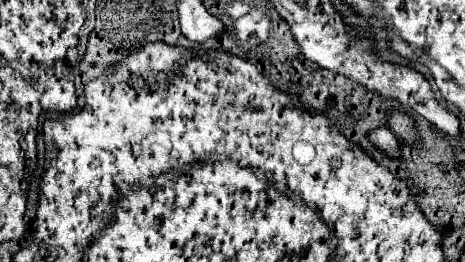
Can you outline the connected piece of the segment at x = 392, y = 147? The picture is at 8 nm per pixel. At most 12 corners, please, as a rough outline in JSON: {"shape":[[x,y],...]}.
{"shape":[[374,129],[368,141],[388,159],[400,159],[400,143],[388,129]]}

